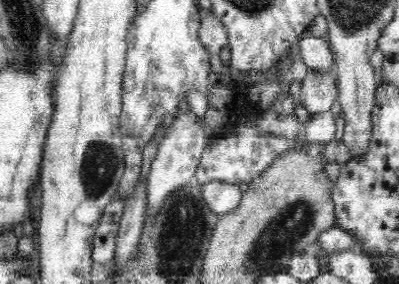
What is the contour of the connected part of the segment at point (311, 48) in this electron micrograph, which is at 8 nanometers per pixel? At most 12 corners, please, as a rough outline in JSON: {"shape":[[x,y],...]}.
{"shape":[[306,32],[298,49],[308,69],[332,72],[335,57],[324,38]]}

